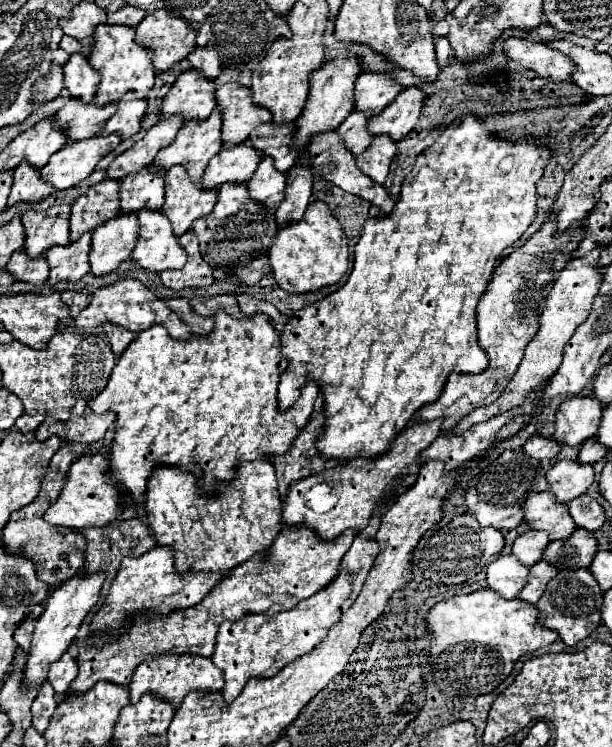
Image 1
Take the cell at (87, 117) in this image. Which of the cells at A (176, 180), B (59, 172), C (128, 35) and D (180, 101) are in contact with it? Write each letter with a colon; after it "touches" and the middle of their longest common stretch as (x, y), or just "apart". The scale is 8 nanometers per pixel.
A: apart
B: touches (83, 138)
C: touches (105, 103)
D: apart

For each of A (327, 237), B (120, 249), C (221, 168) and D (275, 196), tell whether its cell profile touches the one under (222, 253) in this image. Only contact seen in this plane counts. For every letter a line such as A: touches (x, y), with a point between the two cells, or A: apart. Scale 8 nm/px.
A: touches (275, 238)
B: apart
C: touches (232, 182)
D: touches (257, 200)

